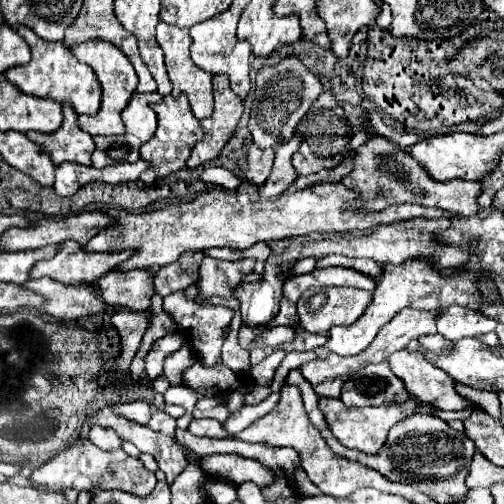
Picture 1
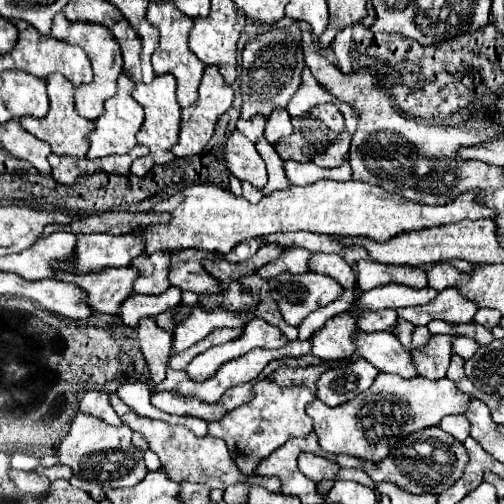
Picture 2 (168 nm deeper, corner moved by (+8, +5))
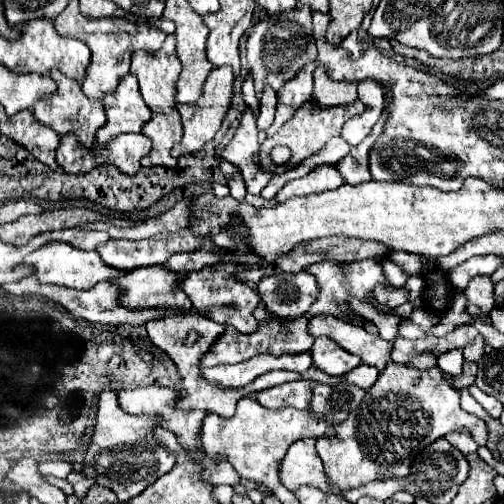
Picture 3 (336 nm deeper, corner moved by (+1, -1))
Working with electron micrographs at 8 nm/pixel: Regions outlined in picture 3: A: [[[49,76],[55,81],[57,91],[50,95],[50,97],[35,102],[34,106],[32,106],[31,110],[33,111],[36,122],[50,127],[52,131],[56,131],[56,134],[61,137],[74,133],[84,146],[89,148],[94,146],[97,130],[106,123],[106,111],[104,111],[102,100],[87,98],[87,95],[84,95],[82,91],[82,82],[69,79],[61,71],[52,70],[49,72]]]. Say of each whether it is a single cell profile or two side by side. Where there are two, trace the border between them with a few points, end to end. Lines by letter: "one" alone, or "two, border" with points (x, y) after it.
A: one

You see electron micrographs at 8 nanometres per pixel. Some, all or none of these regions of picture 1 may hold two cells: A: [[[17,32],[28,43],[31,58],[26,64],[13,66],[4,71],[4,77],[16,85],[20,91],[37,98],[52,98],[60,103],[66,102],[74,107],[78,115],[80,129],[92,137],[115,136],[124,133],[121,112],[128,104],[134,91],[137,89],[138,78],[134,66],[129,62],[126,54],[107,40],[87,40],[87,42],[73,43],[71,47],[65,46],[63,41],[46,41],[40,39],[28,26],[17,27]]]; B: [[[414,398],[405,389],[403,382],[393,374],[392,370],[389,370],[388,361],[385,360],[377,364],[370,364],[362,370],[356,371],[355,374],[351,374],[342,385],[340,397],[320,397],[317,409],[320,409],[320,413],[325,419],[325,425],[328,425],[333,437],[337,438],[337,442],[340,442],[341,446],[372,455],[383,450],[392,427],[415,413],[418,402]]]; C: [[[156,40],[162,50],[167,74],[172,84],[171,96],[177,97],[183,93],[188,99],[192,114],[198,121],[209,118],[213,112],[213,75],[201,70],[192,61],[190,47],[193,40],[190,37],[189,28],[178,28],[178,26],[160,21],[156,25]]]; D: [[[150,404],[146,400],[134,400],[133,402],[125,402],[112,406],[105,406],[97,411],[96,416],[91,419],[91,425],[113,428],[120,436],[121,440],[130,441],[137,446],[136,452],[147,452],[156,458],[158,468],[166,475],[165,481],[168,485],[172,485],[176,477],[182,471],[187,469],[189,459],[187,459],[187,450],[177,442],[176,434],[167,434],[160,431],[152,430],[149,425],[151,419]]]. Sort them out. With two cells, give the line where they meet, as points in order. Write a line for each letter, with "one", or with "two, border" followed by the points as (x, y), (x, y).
A: two, border (69, 47), (81, 61), (92, 68), (101, 86), (98, 109), (94, 113), (79, 115)
B: two, border (412, 396), (398, 404), (384, 402), (380, 405), (359, 407), (348, 407), (339, 398)
C: one
D: two, border (111, 406), (118, 415), (122, 415), (131, 421), (148, 425)

